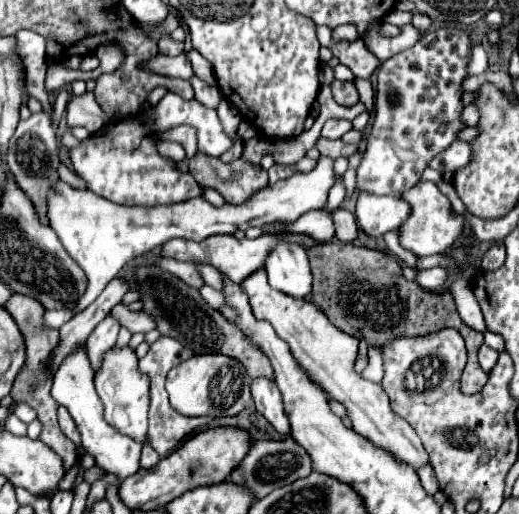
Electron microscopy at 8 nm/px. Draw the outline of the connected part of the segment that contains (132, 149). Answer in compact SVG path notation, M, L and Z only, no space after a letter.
M169 91L149 113L125 117L123 121L109 121L107 127L95 131L91 137L83 139L77 147L69 149L73 171L87 183L89 191L99 193L113 203L163 205L201 197L203 187L191 177L191 173L179 171L177 163L173 159L159 155L155 145L163 141L165 131L179 127L183 123L199 131L197 133L199 149L203 149L207 155L219 157L233 145L233 141L223 133L215 109L201 105L195 99L187 101Z

